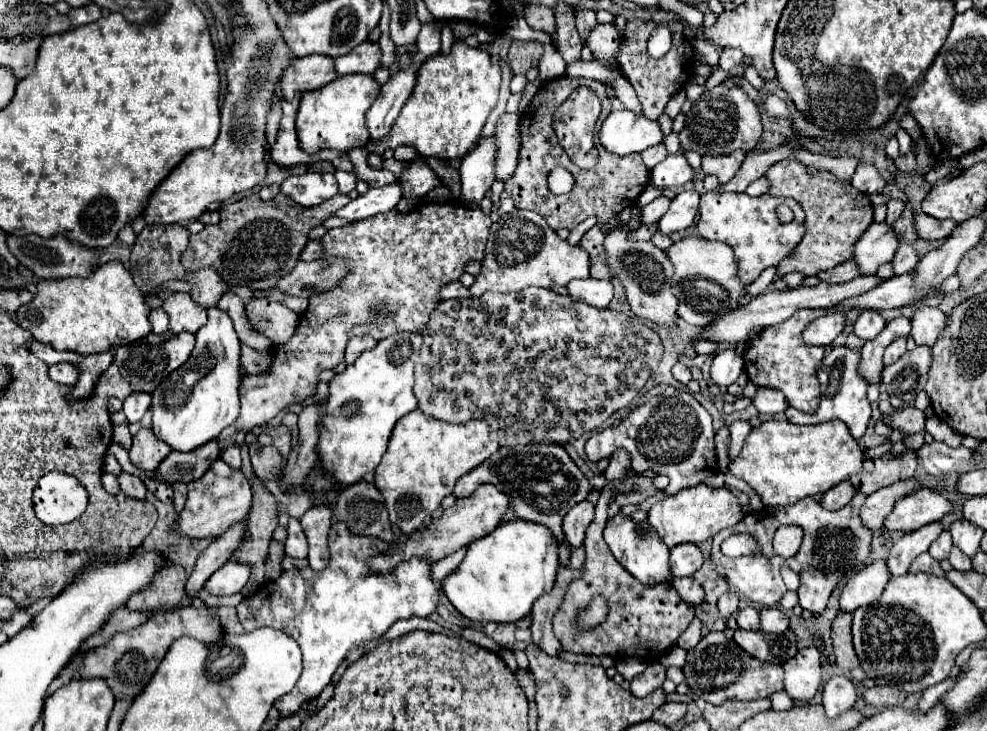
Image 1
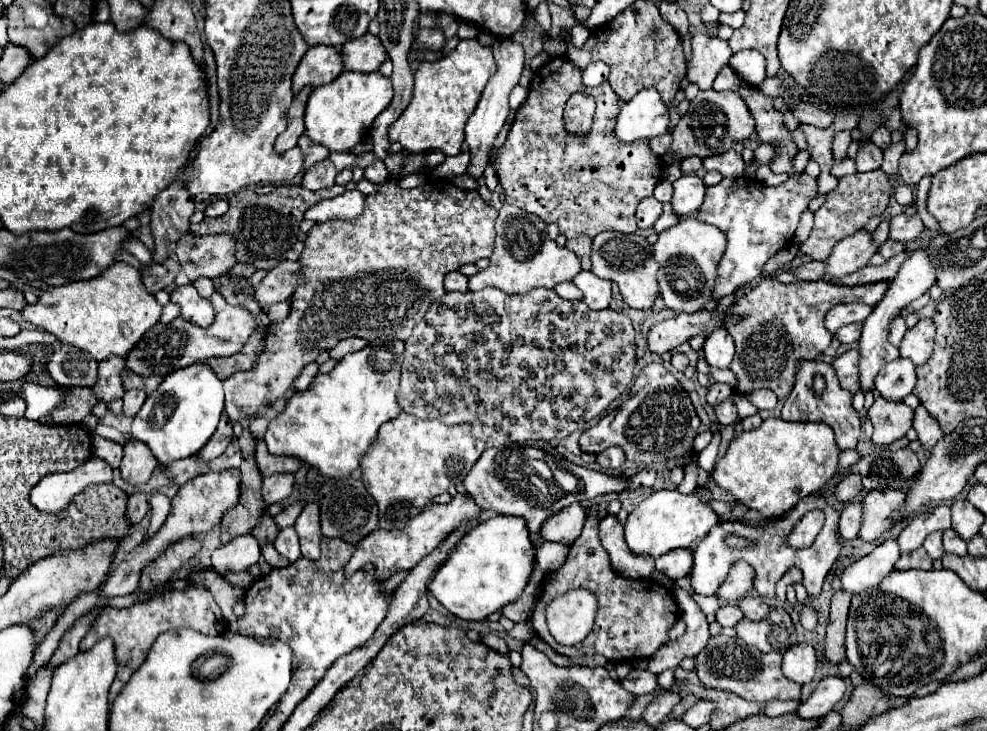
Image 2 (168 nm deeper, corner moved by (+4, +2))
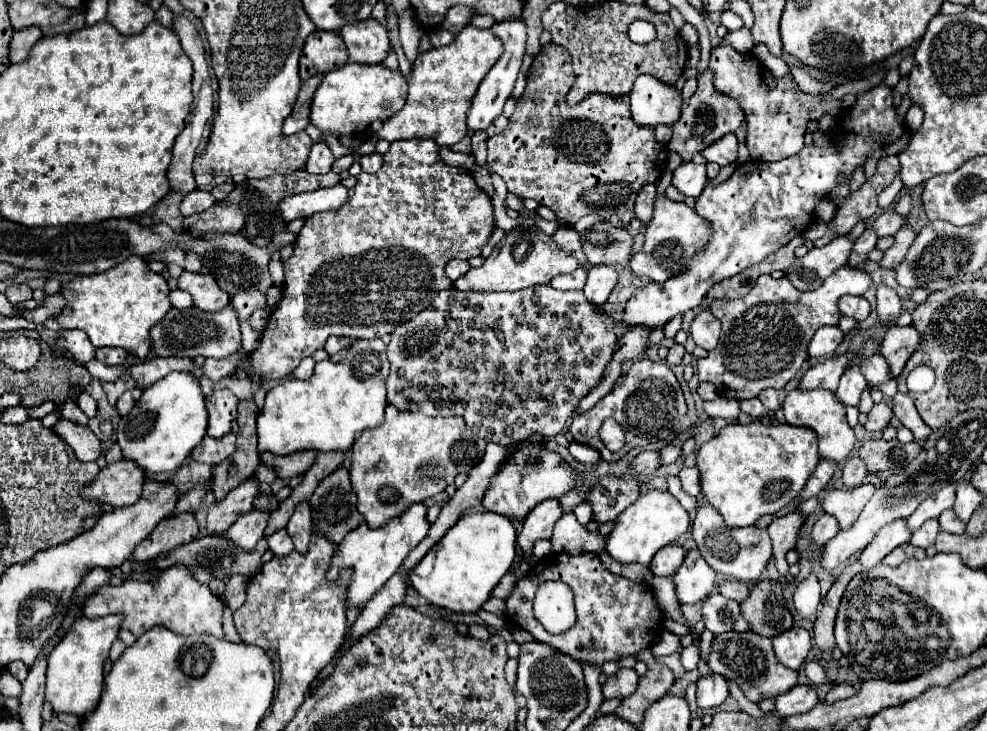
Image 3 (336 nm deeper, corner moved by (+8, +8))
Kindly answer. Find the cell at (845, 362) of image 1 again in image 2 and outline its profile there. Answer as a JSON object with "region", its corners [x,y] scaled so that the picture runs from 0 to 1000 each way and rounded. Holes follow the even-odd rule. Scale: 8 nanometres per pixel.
{"region":[[[812,495],[805,517],[805,531],[793,553],[793,575],[797,577],[834,577],[844,585],[850,616],[864,616],[872,596],[872,572],[862,555],[864,539],[850,528],[846,506],[836,495]]]}

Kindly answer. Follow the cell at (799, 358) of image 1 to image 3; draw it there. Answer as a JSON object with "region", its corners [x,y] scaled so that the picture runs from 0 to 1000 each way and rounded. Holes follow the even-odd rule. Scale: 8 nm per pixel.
{"region":[[[854,364],[822,399],[807,397],[797,378],[783,383],[775,375],[767,380],[755,408],[724,410],[718,424],[730,438],[733,454],[728,473],[706,495],[708,520],[722,523],[728,542],[743,547],[765,544],[773,531],[791,534],[820,490],[818,473],[826,451],[850,440],[850,424],[846,419],[848,408],[854,402],[874,405],[882,389],[884,383],[876,369]]]}

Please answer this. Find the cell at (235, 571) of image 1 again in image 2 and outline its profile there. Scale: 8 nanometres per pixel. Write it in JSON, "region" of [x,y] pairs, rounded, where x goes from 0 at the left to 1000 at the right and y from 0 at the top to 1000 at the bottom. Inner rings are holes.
{"region":[[[256,731],[250,733],[240,733],[238,739],[224,744],[216,761],[216,777],[222,782],[222,788],[228,788],[232,782],[246,782],[252,774],[260,772],[264,761],[264,750],[260,752],[260,736]]]}

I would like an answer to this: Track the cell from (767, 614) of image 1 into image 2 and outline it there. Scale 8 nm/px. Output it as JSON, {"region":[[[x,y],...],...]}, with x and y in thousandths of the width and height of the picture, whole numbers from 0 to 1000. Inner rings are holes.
{"region":[[[755,815],[753,821],[749,821],[747,829],[749,829],[751,837],[753,837],[757,845],[761,845],[761,848],[771,848],[771,845],[775,845],[777,837],[779,837],[777,824],[773,824],[773,821],[767,818],[767,815]]]}

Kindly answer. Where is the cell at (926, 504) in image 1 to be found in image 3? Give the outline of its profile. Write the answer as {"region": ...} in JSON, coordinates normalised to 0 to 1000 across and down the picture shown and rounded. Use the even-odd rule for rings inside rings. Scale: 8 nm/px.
{"region":[[[872,662],[862,670],[836,673],[834,698],[848,709],[852,725],[860,725],[862,717],[866,717],[868,706],[872,703],[874,692],[887,676],[887,670],[889,670],[889,665],[884,665],[884,662]]]}

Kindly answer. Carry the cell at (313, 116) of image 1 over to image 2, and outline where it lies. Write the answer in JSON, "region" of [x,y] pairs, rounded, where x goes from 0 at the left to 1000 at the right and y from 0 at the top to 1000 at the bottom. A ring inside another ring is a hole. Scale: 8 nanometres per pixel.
{"region":[[[348,98],[335,115],[323,118],[315,126],[309,150],[311,186],[335,208],[354,208],[376,178],[378,164],[388,153],[388,148],[396,142],[398,129],[396,109],[386,98]]]}

